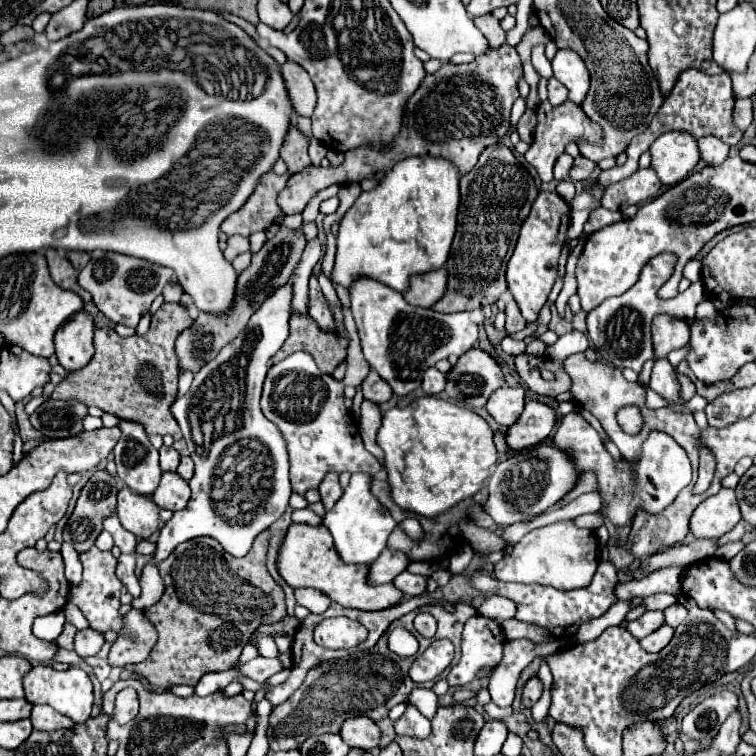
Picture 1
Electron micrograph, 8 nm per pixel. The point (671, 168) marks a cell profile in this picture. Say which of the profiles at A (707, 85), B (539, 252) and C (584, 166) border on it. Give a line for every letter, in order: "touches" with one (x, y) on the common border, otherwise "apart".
A: touches (672, 130)
B: apart
C: apart

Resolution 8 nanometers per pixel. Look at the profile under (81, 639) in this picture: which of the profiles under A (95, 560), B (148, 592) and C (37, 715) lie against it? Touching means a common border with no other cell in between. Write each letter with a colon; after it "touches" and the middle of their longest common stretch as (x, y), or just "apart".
A: touches (96, 630)
B: apart
C: apart

